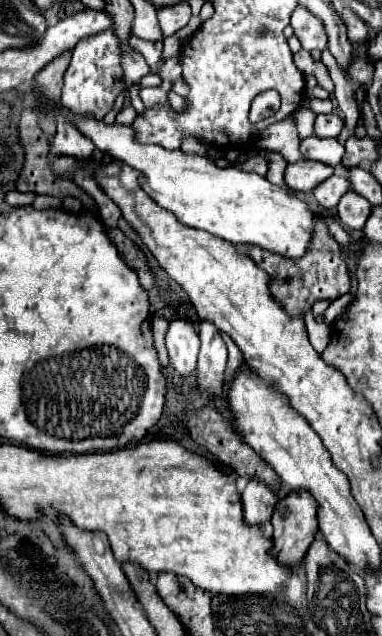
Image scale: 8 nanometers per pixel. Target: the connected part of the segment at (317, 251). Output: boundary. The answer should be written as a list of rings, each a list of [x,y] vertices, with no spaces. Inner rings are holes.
[[[322,220],[316,222],[316,232],[312,234],[312,248],[300,260],[284,260],[282,256],[272,256],[272,252],[260,252],[260,248],[244,248],[252,260],[256,260],[258,268],[264,268],[272,276],[272,296],[280,300],[280,306],[284,312],[290,312],[290,316],[304,316],[310,312],[312,304],[318,300],[334,302],[336,298],[344,296],[352,288],[348,264],[342,256],[340,244],[328,234],[326,224]]]

